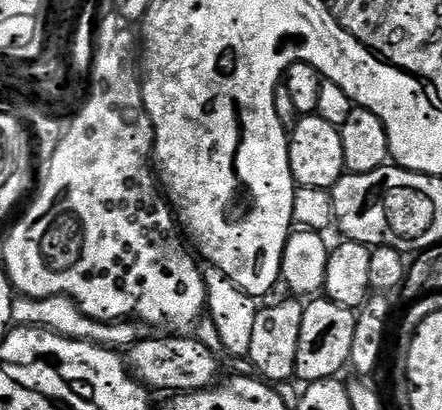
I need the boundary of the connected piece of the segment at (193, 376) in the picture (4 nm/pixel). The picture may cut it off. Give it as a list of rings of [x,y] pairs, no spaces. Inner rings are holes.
[[[161,334],[158,340],[143,338],[133,345],[127,352],[127,364],[134,376],[150,390],[158,388],[161,392],[168,394],[180,394],[182,392],[198,392],[203,388],[208,388],[218,383],[217,359],[218,353],[211,351],[203,342],[193,334]]]

